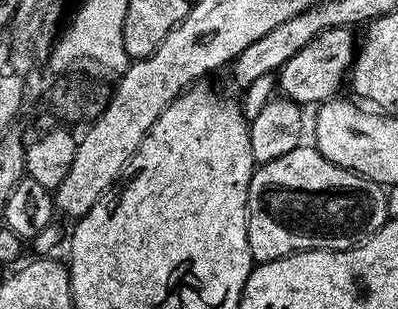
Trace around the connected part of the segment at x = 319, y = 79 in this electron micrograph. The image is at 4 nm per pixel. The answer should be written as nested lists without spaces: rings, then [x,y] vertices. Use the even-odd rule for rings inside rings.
[[[349,26],[334,27],[322,31],[294,59],[290,59],[284,66],[278,70],[280,77],[279,92],[287,97],[289,101],[296,102],[301,107],[319,106],[321,103],[333,100],[340,89],[340,84],[345,84],[349,76],[352,63],[356,59],[356,50],[358,48],[358,37],[356,37]]]

